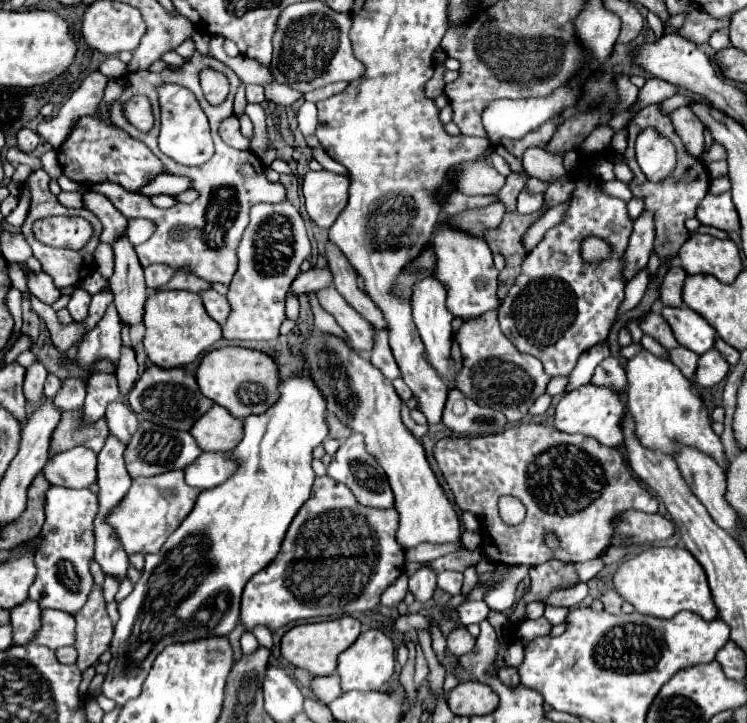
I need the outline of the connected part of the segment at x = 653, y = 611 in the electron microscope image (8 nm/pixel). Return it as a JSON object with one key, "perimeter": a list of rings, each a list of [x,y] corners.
{"perimeter":[[[652,546],[638,556],[622,562],[614,574],[616,592],[630,602],[640,614],[656,616],[656,618],[672,618],[682,610],[696,612],[704,620],[714,620],[718,616],[718,608],[710,596],[710,588],[706,582],[706,574],[700,562],[682,546]]]}

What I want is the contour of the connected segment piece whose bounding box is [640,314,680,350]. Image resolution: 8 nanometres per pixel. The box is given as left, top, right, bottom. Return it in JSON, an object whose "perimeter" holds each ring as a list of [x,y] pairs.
{"perimeter":[[[648,314],[642,324],[640,324],[642,332],[644,334],[650,334],[652,338],[656,338],[666,350],[672,350],[672,348],[678,348],[680,344],[674,340],[674,334],[670,330],[670,326],[666,324],[666,320],[660,316],[660,314]]]}

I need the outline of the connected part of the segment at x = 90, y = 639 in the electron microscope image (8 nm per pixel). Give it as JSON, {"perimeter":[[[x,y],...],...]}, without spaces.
{"perimeter":[[[102,586],[92,588],[88,600],[80,612],[72,614],[76,620],[76,652],[78,668],[86,670],[94,666],[98,656],[108,650],[112,640],[112,620],[106,612],[106,600],[102,596]]]}

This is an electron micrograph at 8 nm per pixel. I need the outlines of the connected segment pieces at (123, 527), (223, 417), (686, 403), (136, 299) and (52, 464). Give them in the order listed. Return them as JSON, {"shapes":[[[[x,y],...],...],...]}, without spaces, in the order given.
{"shapes":[[[[172,470],[150,478],[134,478],[124,500],[108,516],[108,524],[118,530],[120,542],[128,554],[158,552],[164,546],[164,540],[168,540],[188,512],[192,512],[198,494],[198,488],[184,482],[184,470]]],[[[214,404],[200,420],[196,420],[190,434],[204,452],[228,452],[242,440],[244,428],[242,420],[230,416],[226,408]]],[[[642,348],[632,360],[628,360],[626,378],[628,410],[636,420],[636,434],[642,444],[672,454],[676,450],[672,440],[676,440],[678,446],[694,446],[712,456],[724,470],[728,468],[724,464],[724,448],[710,426],[710,416],[698,390],[668,358],[658,358]]],[[[126,234],[112,242],[112,250],[116,260],[114,274],[110,278],[114,304],[120,314],[120,320],[128,326],[136,326],[142,322],[144,302],[148,298],[144,272]]],[[[84,446],[60,452],[46,462],[42,474],[52,486],[88,488],[96,482],[96,452]]]]}

